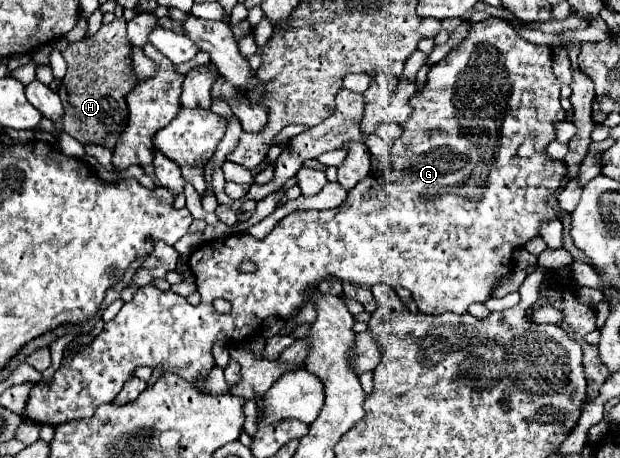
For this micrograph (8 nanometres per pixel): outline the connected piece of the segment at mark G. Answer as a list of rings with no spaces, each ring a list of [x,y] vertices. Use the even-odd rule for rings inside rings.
[[[488,18],[482,22],[476,22],[470,30],[470,34],[466,36],[466,40],[462,44],[458,44],[444,60],[440,60],[438,64],[434,64],[428,72],[428,82],[422,90],[418,90],[408,104],[412,106],[412,114],[410,118],[402,124],[402,136],[396,138],[390,144],[390,158],[384,162],[384,166],[376,172],[376,174],[368,174],[364,180],[360,180],[352,190],[348,190],[348,198],[332,210],[302,210],[302,212],[292,212],[290,216],[282,218],[274,230],[264,238],[258,240],[252,234],[230,234],[222,240],[214,240],[214,242],[204,242],[198,250],[192,252],[190,256],[190,270],[198,282],[198,292],[202,296],[202,302],[198,306],[192,306],[187,302],[187,299],[173,293],[172,291],[158,290],[156,286],[146,286],[146,288],[138,288],[138,292],[134,294],[134,298],[130,302],[126,302],[120,312],[104,324],[102,332],[86,346],[76,346],[76,348],[66,348],[64,350],[64,358],[62,358],[62,366],[58,368],[58,372],[54,374],[54,378],[50,382],[38,382],[34,384],[26,408],[22,412],[24,420],[32,420],[38,424],[64,424],[70,420],[82,420],[82,418],[90,418],[96,408],[100,404],[108,404],[114,402],[114,398],[118,396],[118,392],[122,390],[122,386],[128,382],[128,378],[132,376],[134,368],[138,366],[162,366],[166,372],[178,374],[188,382],[196,382],[196,378],[206,376],[208,370],[215,366],[214,357],[212,355],[212,346],[216,342],[226,342],[226,344],[238,344],[238,342],[254,342],[260,334],[262,334],[262,326],[264,320],[274,316],[274,318],[292,318],[294,314],[300,312],[300,308],[304,306],[306,298],[308,298],[308,290],[318,288],[318,284],[322,280],[340,280],[340,282],[352,282],[352,284],[360,284],[364,288],[372,288],[374,284],[388,284],[392,288],[402,286],[406,290],[412,292],[412,298],[418,306],[420,312],[424,314],[444,314],[444,312],[454,312],[454,314],[464,314],[468,310],[468,306],[472,302],[486,302],[492,294],[492,290],[498,286],[498,282],[508,276],[512,272],[512,256],[516,248],[522,248],[528,240],[540,236],[540,226],[546,222],[552,222],[558,218],[556,210],[548,204],[550,196],[556,196],[562,190],[562,180],[566,180],[568,174],[568,164],[564,160],[554,160],[546,154],[546,146],[556,138],[556,122],[566,120],[566,110],[560,106],[560,82],[554,76],[552,70],[552,60],[550,60],[550,48],[548,46],[538,46],[538,44],[530,44],[526,42],[522,36],[518,36],[518,32],[512,30],[512,26],[502,20],[502,18]],[[488,140],[544,140],[544,144],[488,144]],[[244,260],[250,260],[256,264],[254,272],[240,272],[240,266]],[[214,298],[226,298],[232,304],[232,310],[228,314],[218,314],[212,308],[212,300]]]

